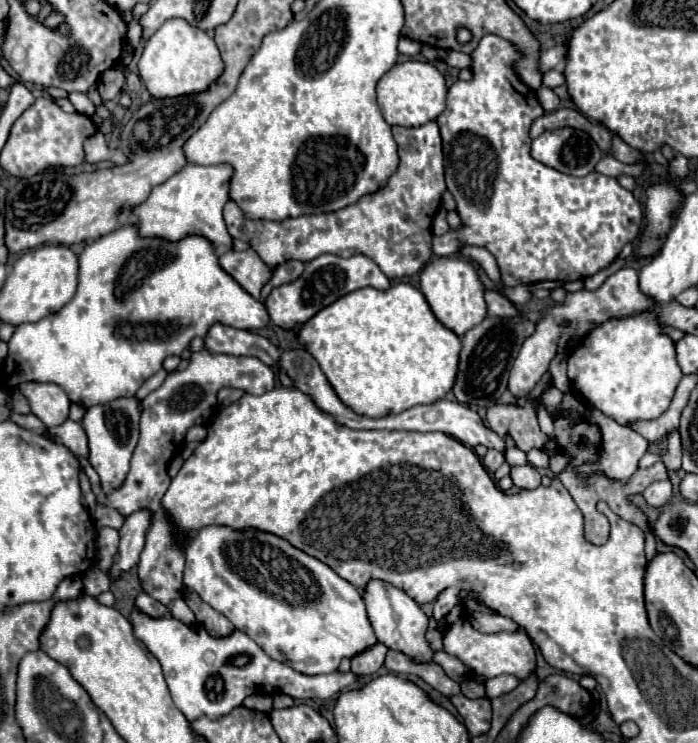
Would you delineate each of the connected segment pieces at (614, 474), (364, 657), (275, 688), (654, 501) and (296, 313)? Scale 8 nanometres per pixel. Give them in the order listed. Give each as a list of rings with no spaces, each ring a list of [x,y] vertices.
[[[591,409],[589,411],[589,419],[591,421],[595,421],[595,425],[601,429],[601,435],[603,435],[603,452],[600,456],[599,461],[592,464],[585,464],[583,467],[579,467],[579,465],[573,465],[567,457],[563,457],[561,453],[557,453],[557,455],[553,455],[551,457],[551,471],[555,473],[555,475],[559,475],[559,473],[563,473],[563,471],[567,471],[567,469],[571,469],[579,479],[583,479],[583,481],[589,481],[591,477],[595,477],[595,475],[605,475],[607,479],[613,479],[613,481],[621,481],[623,485],[633,477],[633,473],[637,471],[637,465],[639,465],[639,459],[645,455],[645,451],[647,451],[647,439],[643,439],[639,433],[635,433],[633,429],[629,429],[629,427],[621,427],[621,425],[617,425],[613,419],[609,419],[609,417],[605,417],[601,411],[597,411],[597,409]]]
[[[377,643],[375,647],[371,647],[365,653],[351,659],[351,671],[355,673],[357,679],[371,677],[383,667],[385,655],[387,655],[387,647],[383,643]]]
[[[139,611],[131,613],[135,635],[147,645],[147,649],[159,659],[165,681],[173,695],[177,709],[189,719],[219,717],[239,707],[245,697],[255,693],[277,695],[285,693],[293,699],[321,699],[327,701],[341,689],[355,683],[353,673],[329,673],[329,675],[303,675],[289,665],[275,661],[263,653],[263,649],[247,637],[243,631],[233,631],[229,637],[215,639],[199,623],[185,625],[177,619],[151,619]]]
[[[655,481],[651,483],[645,491],[643,497],[653,505],[653,507],[661,507],[669,501],[671,497],[671,483],[669,481]]]
[[[321,255],[321,257],[305,263],[305,271],[297,281],[285,283],[285,285],[273,289],[265,301],[265,307],[267,307],[267,313],[275,325],[291,329],[291,327],[303,325],[307,319],[311,319],[323,307],[331,305],[339,297],[343,297],[355,289],[361,289],[361,287],[389,289],[391,281],[375,265],[375,261],[371,261],[365,255],[351,255],[347,259],[337,257],[337,255]]]

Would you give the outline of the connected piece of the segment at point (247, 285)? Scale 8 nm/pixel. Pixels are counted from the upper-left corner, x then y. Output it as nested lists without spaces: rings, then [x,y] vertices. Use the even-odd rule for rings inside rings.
[[[229,249],[219,257],[219,265],[255,299],[259,299],[261,287],[271,277],[271,269],[261,261],[253,249],[247,249],[247,251]]]

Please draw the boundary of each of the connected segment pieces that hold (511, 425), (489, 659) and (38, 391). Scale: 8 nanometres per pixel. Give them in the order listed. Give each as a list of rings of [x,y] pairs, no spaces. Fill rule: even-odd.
[[[531,403],[527,405],[493,405],[487,409],[487,425],[501,437],[511,437],[515,447],[529,453],[531,449],[543,449],[545,435],[539,429],[537,415]]]
[[[463,615],[459,621],[455,621],[453,625],[449,625],[445,629],[443,643],[445,643],[445,651],[451,653],[453,657],[457,657],[459,661],[463,661],[463,665],[473,675],[481,675],[481,677],[487,677],[487,679],[493,679],[493,677],[499,677],[499,675],[513,675],[519,681],[525,681],[531,673],[537,671],[535,649],[533,649],[533,643],[531,643],[529,635],[523,629],[485,635],[485,633],[479,633],[479,631],[473,629],[471,617]]]
[[[25,383],[19,391],[27,397],[31,411],[47,425],[63,425],[69,419],[69,397],[55,383]]]

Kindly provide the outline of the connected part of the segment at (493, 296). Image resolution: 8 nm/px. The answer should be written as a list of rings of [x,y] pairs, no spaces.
[[[485,289],[485,303],[489,317],[515,317],[515,313],[523,313],[515,303],[511,303],[503,293],[495,289]]]

